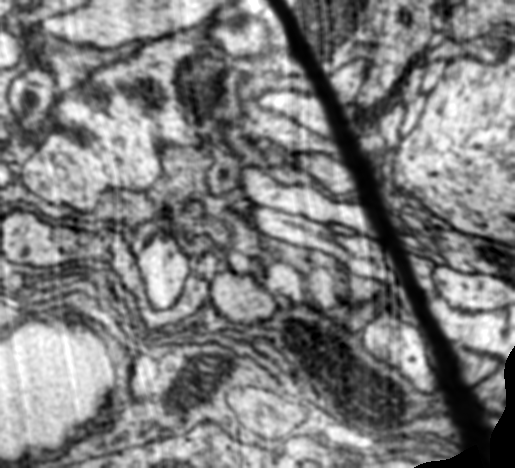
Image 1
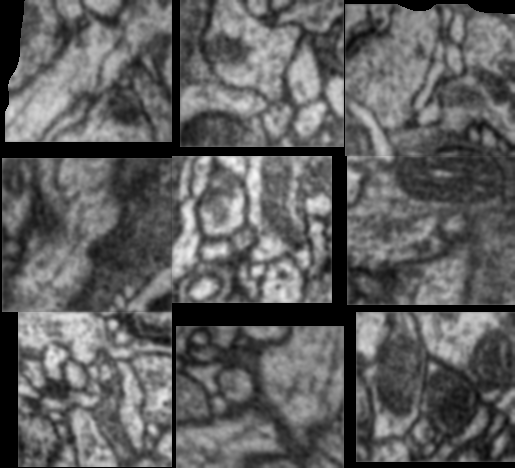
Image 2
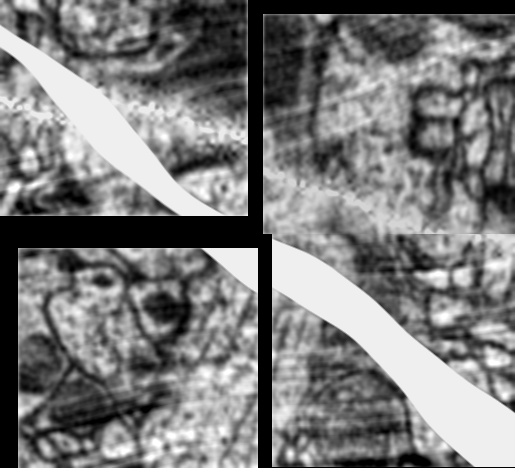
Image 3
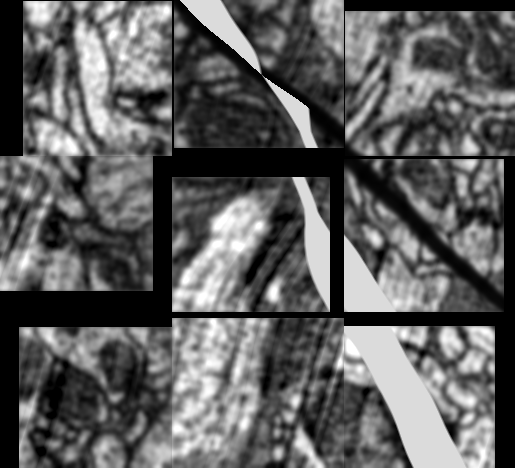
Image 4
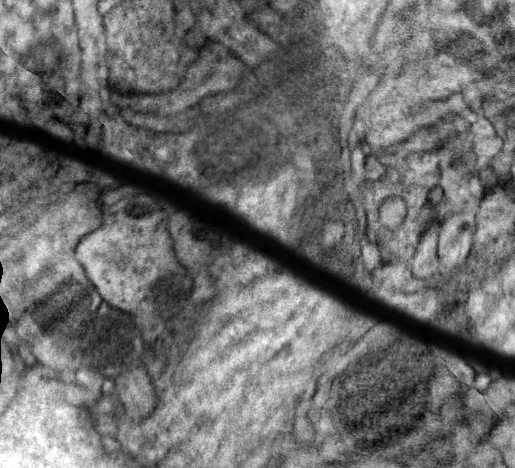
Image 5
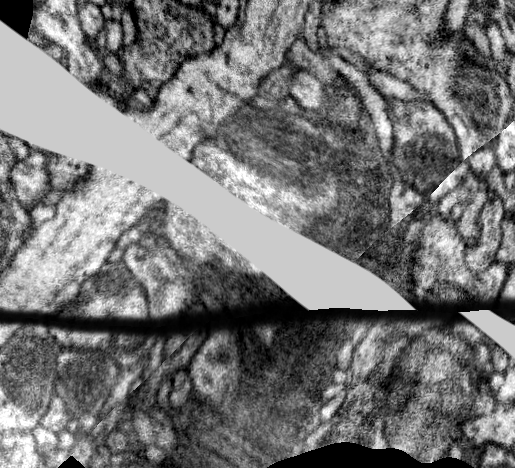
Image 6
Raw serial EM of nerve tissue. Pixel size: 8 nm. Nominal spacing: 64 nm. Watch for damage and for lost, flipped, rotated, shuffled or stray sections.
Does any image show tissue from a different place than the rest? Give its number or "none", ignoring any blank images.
1

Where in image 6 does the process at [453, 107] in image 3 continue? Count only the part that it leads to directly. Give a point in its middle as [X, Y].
[385, 84]

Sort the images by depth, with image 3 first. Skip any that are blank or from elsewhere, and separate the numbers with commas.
3, 5, 4, 2, 6

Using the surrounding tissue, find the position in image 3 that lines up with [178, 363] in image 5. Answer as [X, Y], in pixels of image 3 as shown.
[165, 426]

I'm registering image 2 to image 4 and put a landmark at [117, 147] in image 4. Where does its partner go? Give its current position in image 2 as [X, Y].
[143, 4]

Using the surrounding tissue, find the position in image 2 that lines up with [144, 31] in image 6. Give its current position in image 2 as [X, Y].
[137, 382]

